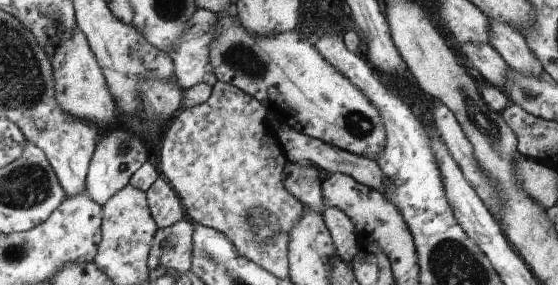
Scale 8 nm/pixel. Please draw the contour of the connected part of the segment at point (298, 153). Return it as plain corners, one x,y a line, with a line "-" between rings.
280,123
280,127
275,125
275,128
278,129
278,137
280,137
282,145
285,147
285,153
288,155
290,162
310,161
315,168
328,171
331,174
336,174
337,172
345,174
352,177
356,182
360,182
361,185
368,186
372,190
378,190
382,193
391,187
390,179
386,178
385,174
381,172
381,167
376,160
350,154
345,150
339,149
338,146
332,146
320,141
320,139
309,137
301,133
300,130
292,129
286,124

